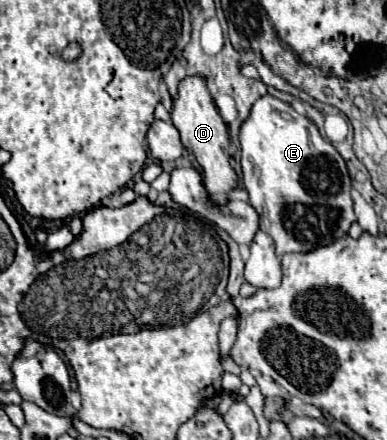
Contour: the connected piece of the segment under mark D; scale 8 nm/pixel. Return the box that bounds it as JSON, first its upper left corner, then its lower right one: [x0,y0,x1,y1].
[171,77,237,205]

